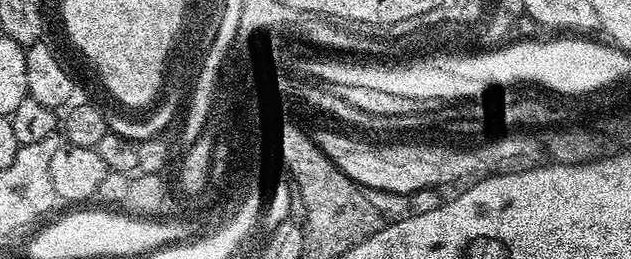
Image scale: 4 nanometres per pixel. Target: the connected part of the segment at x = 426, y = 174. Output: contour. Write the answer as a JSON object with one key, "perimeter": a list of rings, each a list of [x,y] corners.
{"perimeter":[[[328,129],[315,131],[313,138],[342,173],[367,190],[414,194],[426,190],[426,187],[452,183],[457,179],[458,172],[460,175],[464,169],[464,161],[459,156],[458,148],[448,145],[443,149],[441,157],[438,153],[426,153],[422,145],[370,145],[366,141]]]}

